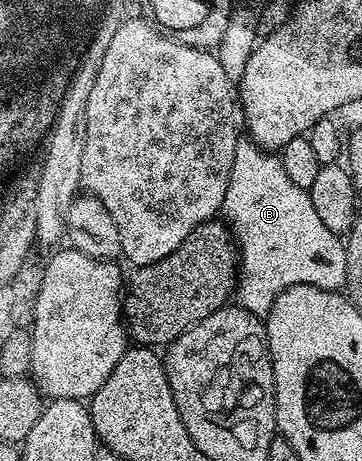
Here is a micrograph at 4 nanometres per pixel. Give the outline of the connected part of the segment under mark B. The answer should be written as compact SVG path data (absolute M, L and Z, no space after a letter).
M240 139L237 143L237 151L233 155L233 171L229 175L229 183L225 187L225 199L223 200L222 216L225 218L226 224L233 230L233 236L237 242L239 250L239 279L237 282L237 303L245 311L249 311L253 315L266 318L267 312L273 307L273 303L277 299L277 295L281 295L281 291L285 291L294 285L308 285L309 287L321 287L322 289L330 289L339 291L344 288L346 283L345 273L345 255L344 242L341 240L340 234L329 231L329 227L325 227L325 223L321 223L321 218L317 216L317 210L313 207L313 199L310 192L301 187L296 187L289 175L285 175L285 167L281 167L278 156L274 152L261 149L254 141L250 139Z

